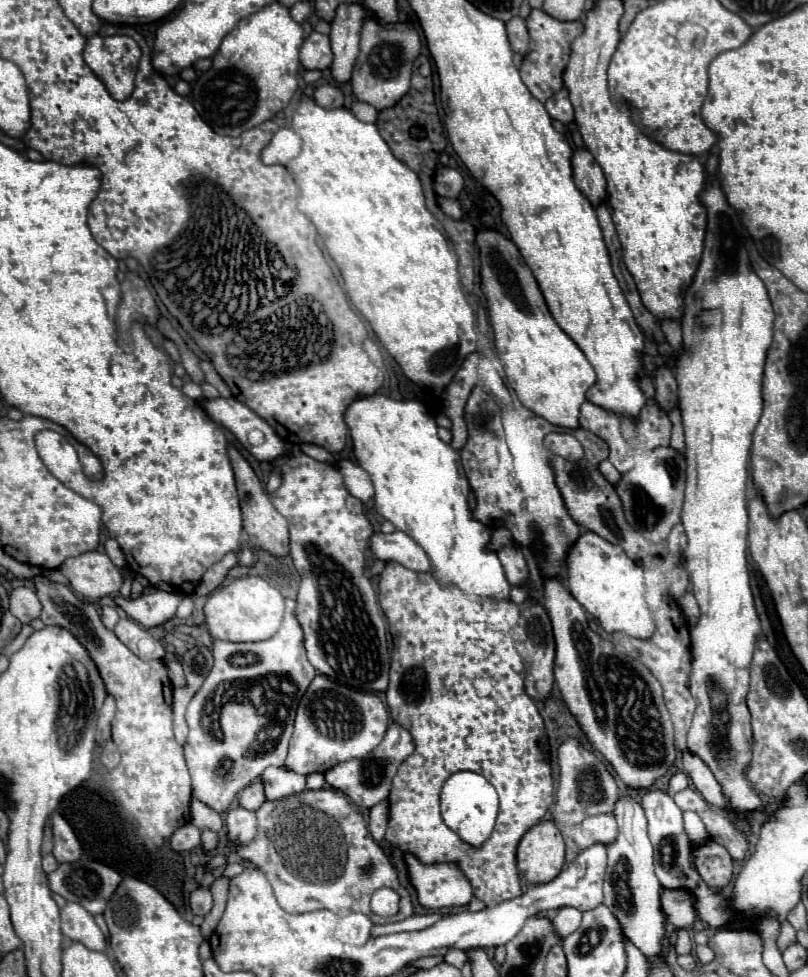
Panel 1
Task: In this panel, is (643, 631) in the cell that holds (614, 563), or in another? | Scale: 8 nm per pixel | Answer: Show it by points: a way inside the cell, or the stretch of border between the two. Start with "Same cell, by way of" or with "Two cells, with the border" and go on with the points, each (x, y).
Same cell, by way of (619, 605)

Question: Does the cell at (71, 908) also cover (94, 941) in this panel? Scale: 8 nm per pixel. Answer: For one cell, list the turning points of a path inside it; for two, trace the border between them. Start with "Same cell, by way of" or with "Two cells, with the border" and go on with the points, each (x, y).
Same cell, by way of (89, 925)

